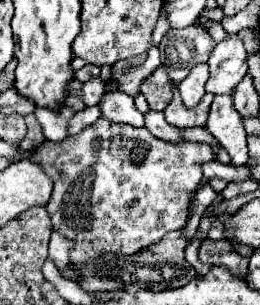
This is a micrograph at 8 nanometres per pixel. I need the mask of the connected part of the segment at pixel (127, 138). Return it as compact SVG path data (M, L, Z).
M97 119L93 125L89 125L85 131L81 131L79 135L73 135L73 137L67 137L65 141L61 143L45 143L43 147L39 147L39 151L33 155L31 161L39 161L43 165L43 171L53 179L55 183L55 189L53 189L53 197L47 205L47 211L49 211L49 217L53 221L53 227L63 235L63 237L69 237L69 239L75 239L75 247L71 251L71 261L75 265L81 265L97 255L103 255L103 253L115 253L115 255L135 255L137 251L145 249L147 245L159 241L165 233L169 231L175 231L175 229L181 229L185 227L187 223L187 217L189 217L189 203L191 203L191 197L195 195L195 191L199 189L201 181L203 181L203 175L201 175L201 167L205 161L211 161L213 159L213 151L207 143L183 143L183 145L171 145L169 141L159 141L157 137L151 137L151 133L141 127L131 127L127 123L113 123L109 119Z

